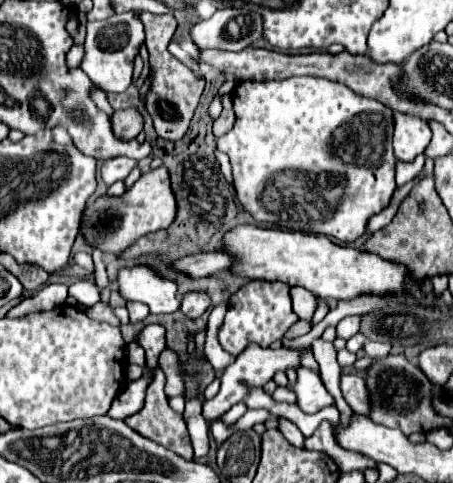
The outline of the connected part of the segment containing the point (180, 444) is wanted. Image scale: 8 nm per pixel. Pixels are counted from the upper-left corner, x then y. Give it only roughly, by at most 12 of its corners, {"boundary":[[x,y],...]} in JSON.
{"boundary":[[154,370],[146,404],[126,418],[144,438],[190,458],[182,414],[168,406],[164,374]]}

